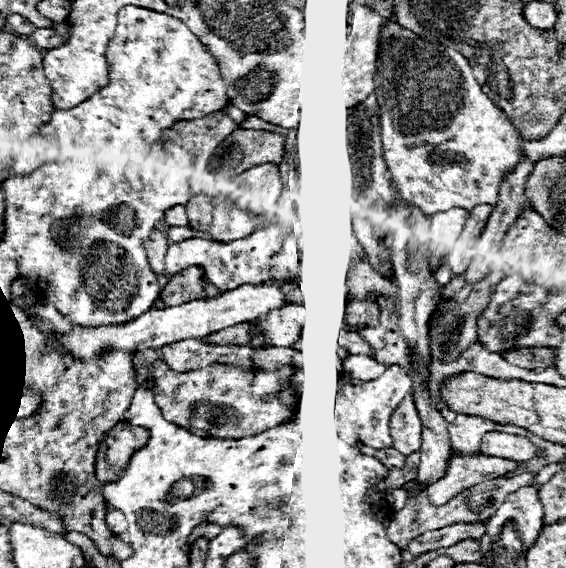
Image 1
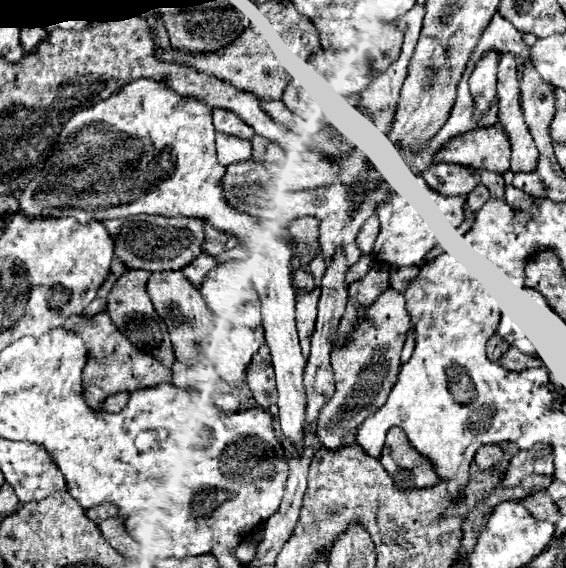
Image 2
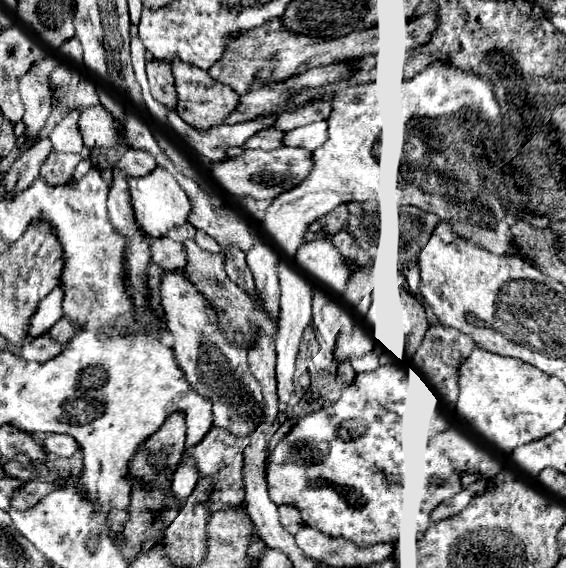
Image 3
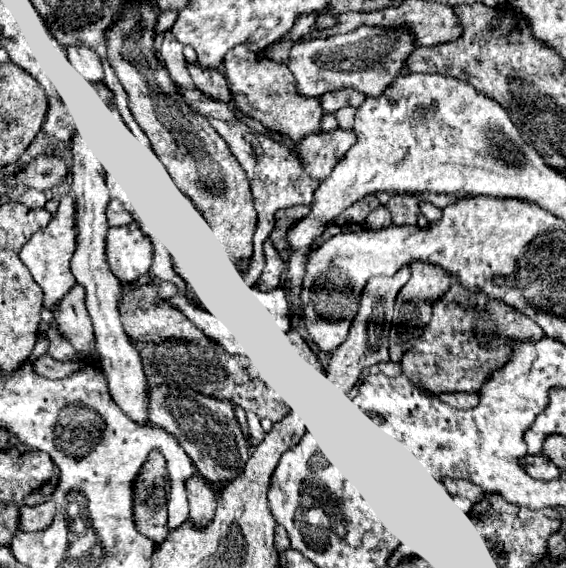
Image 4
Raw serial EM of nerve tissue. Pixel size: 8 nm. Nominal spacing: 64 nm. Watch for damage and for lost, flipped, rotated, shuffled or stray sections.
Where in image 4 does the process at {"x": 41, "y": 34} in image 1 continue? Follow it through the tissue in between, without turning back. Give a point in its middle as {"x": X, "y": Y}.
{"x": 539, "y": 468}

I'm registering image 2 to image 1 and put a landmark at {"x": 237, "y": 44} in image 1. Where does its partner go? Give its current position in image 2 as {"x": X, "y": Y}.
{"x": 9, "y": 313}

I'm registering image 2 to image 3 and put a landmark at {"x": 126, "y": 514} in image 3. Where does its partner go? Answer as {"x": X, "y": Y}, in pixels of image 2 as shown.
{"x": 433, "y": 533}

